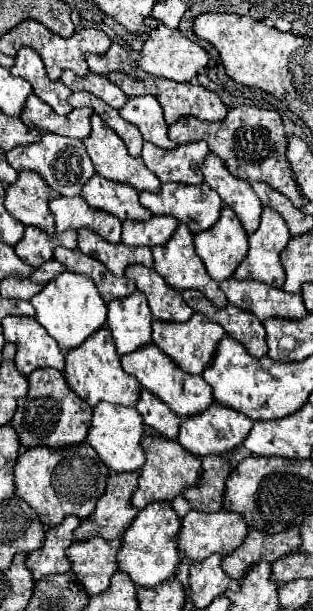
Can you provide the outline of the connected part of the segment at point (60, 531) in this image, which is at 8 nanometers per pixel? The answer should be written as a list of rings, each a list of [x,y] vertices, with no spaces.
[[[66,517],[62,525],[50,527],[46,531],[46,541],[42,549],[28,555],[26,567],[32,571],[34,579],[42,579],[52,573],[68,573],[70,571],[70,559],[66,557],[66,549],[74,541],[74,529],[82,523],[80,517]]]

